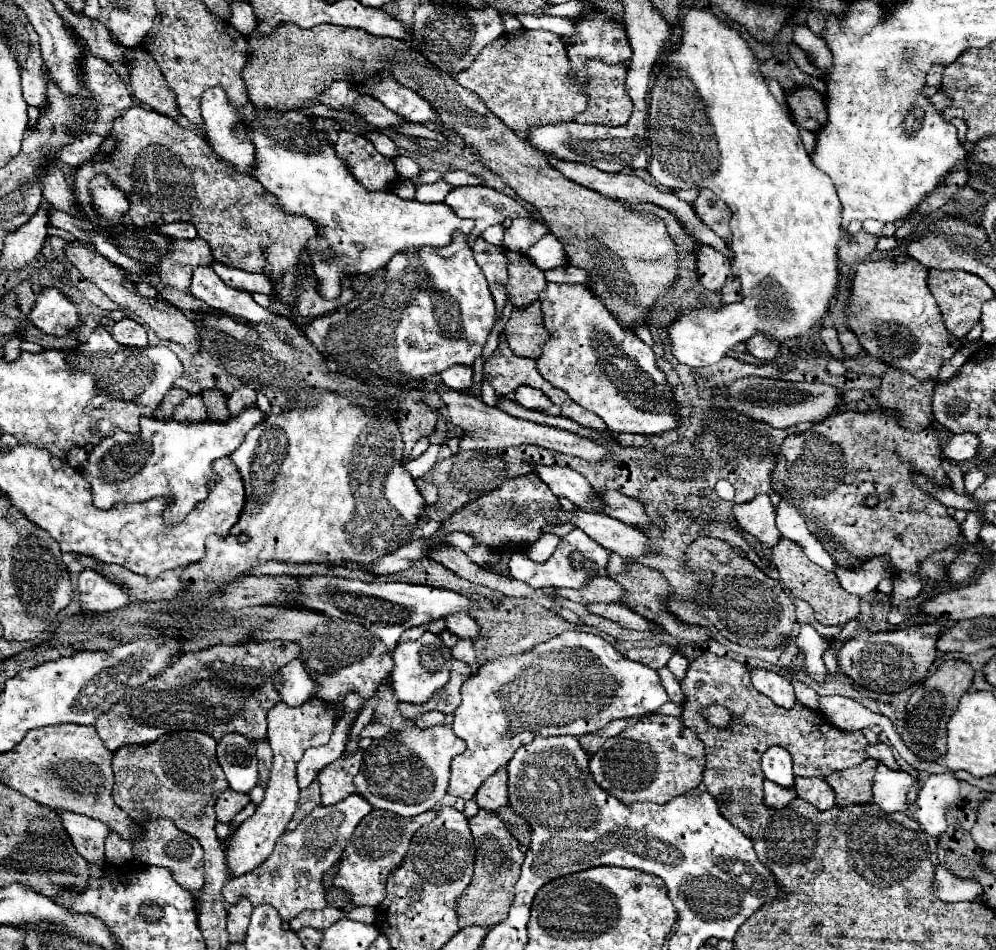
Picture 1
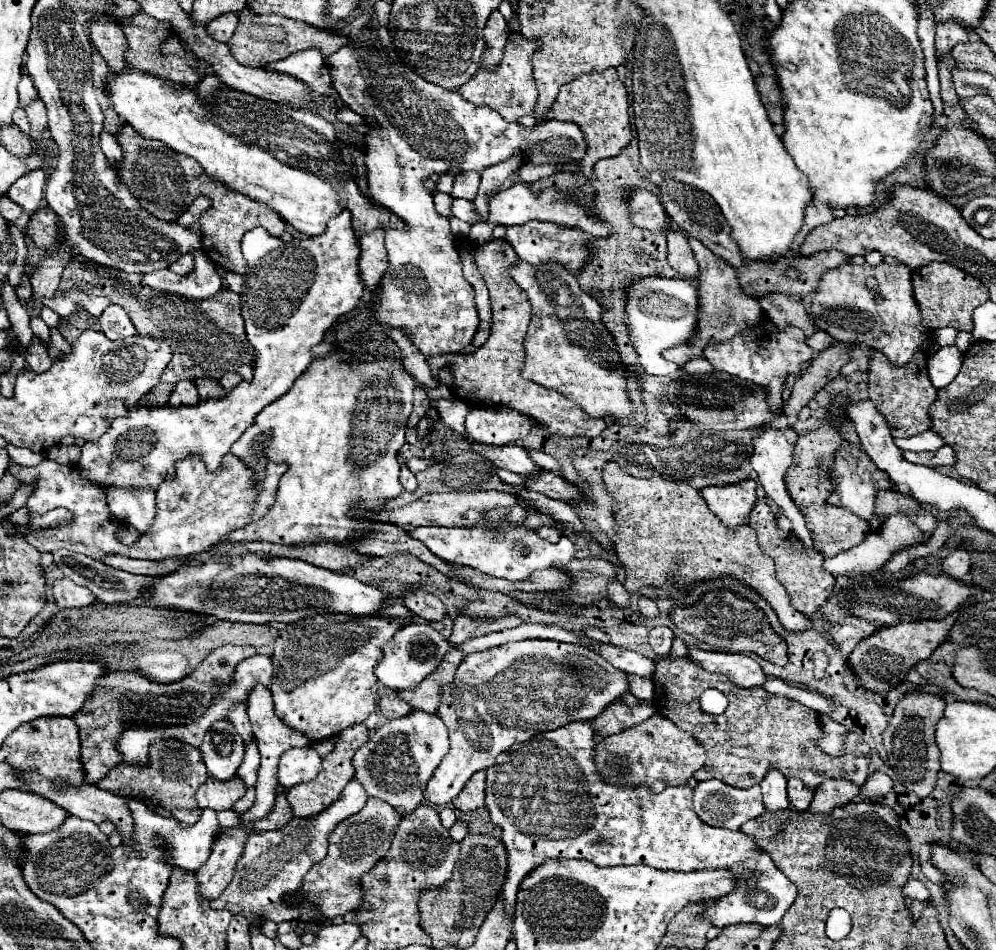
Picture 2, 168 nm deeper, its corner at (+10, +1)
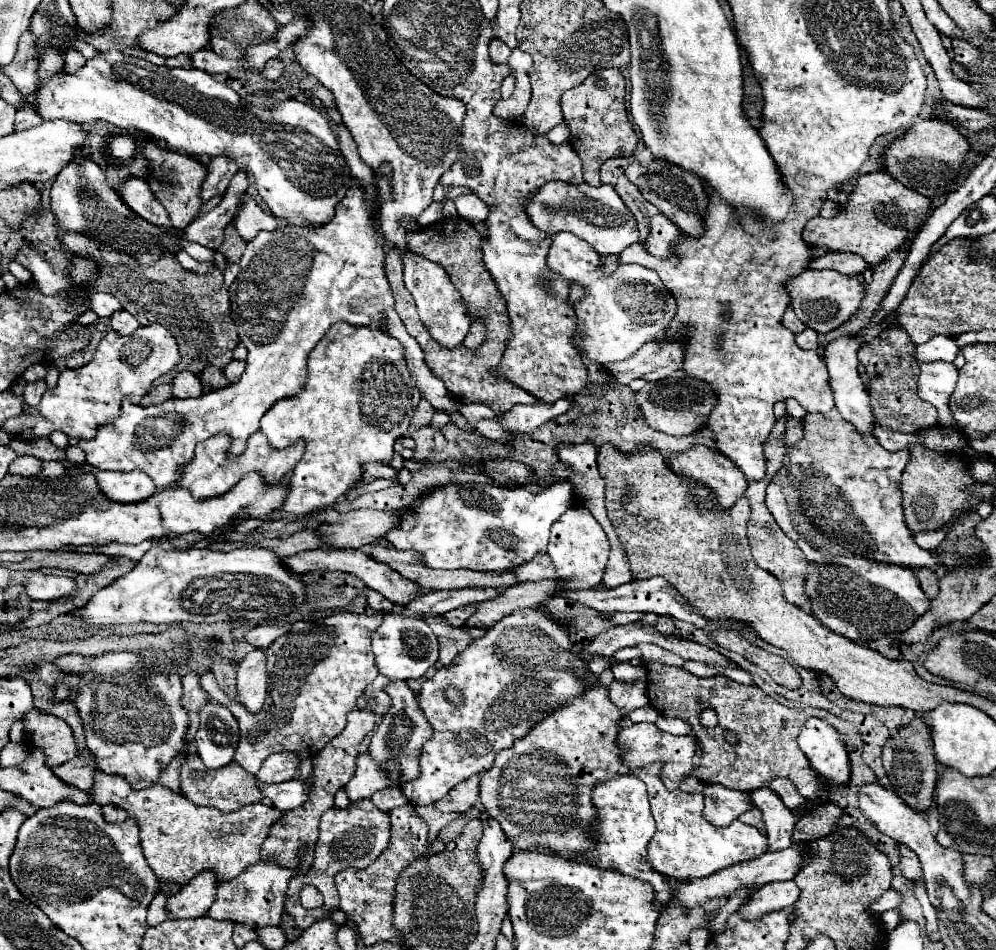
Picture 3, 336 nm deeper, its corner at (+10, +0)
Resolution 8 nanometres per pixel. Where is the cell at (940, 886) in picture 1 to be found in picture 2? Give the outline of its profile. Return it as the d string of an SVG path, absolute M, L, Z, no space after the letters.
M908 880L904 886L904 896L912 898L912 900L926 902L930 898L930 890L920 880Z

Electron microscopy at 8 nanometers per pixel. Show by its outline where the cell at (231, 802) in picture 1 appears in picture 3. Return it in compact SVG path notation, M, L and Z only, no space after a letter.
M196 753L188 755L186 763L182 763L180 789L192 803L196 803L196 805L212 805L212 807L218 807L224 813L236 811L236 809L240 809L244 805L250 805L250 803L258 803L264 797L264 793L256 785L256 777L250 775L248 771L244 771L238 763L232 761L226 767L220 767L218 771L214 771L214 769L208 769L202 763L202 759L198 759Z

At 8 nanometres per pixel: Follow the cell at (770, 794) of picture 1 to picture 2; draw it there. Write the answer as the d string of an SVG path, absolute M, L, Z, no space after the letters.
M706 780L706 782L698 782L698 786L694 788L694 812L710 826L740 830L740 826L744 822L758 818L760 814L766 812L766 808L762 802L760 786L752 786L752 788L742 790L742 788L728 786L720 780Z

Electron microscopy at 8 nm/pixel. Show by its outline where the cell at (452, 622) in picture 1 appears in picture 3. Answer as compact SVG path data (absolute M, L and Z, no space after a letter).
M314 549L314 551L302 551L296 553L292 557L282 559L286 561L286 567L290 567L290 571L304 575L304 573L312 573L312 571L346 571L346 573L354 573L356 577L360 577L370 589L382 593L388 601L396 603L396 605L408 605L412 599L418 597L418 585L412 583L410 579L398 575L396 571L390 571L390 567L386 567L384 563L378 563L370 557L366 557L364 551L338 551L338 549Z

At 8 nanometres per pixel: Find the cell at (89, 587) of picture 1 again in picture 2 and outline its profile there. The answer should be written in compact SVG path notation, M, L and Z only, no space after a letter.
M70 578L56 580L52 584L52 592L60 608L84 608L84 606L94 604L96 600L96 596L88 588L74 584Z

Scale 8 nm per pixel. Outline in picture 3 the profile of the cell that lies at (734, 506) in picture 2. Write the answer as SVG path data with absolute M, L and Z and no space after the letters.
M704 445L674 453L668 467L672 467L678 475L708 485L716 493L716 501L722 507L732 507L734 501L744 495L748 485L742 471L730 459Z

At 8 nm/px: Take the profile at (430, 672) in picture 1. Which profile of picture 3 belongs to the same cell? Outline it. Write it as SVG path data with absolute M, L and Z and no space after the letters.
M384 613L382 623L372 635L372 649L378 671L390 681L406 681L422 677L438 659L438 639L424 619L406 617L398 613Z

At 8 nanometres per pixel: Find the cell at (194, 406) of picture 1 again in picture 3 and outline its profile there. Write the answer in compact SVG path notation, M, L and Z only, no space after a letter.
M180 371L172 381L172 391L174 391L174 397L178 397L178 399L196 397L196 395L202 395L202 383L200 383L198 375L194 375L190 371Z

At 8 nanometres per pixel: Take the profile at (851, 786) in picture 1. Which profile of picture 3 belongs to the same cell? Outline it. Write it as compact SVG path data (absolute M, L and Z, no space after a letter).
M834 803L818 805L810 815L806 813L796 821L792 841L800 843L800 841L816 841L826 837L836 827L840 815L842 815L842 809L836 807Z

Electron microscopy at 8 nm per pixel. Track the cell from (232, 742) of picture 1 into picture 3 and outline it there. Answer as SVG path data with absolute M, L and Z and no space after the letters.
M206 701L200 711L200 729L196 731L196 751L206 767L220 769L234 759L238 747L238 723L234 715L214 703Z

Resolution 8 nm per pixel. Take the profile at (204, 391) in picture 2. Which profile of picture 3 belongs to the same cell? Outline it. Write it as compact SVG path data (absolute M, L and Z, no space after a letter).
M206 367L202 373L200 373L200 381L202 381L202 387L204 387L204 393L208 391L214 391L214 389L222 389L228 385L228 379L224 375L224 371L220 367Z

